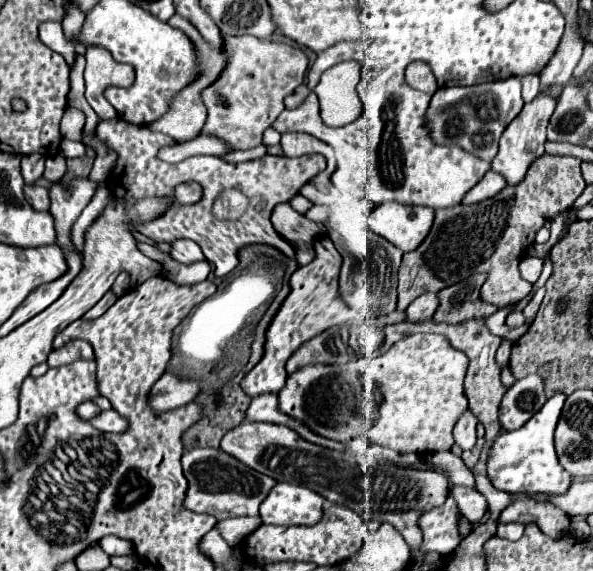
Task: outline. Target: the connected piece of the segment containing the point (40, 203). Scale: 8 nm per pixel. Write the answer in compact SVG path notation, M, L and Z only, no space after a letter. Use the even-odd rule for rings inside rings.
M24 186L24 198L36 210L48 210L48 188L46 186Z

